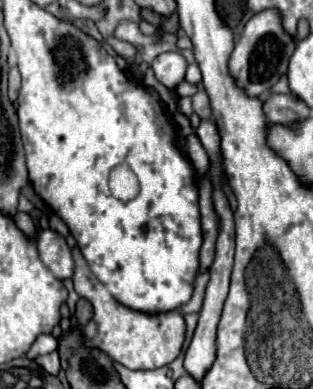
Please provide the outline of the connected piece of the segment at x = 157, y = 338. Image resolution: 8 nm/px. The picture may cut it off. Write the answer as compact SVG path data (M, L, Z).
M78 247L72 249L72 257L74 257L74 289L80 297L88 299L94 307L94 317L92 320L80 328L84 335L84 345L86 347L96 347L104 353L108 353L114 361L122 363L128 369L156 369L162 365L172 363L184 343L184 317L180 315L180 311L166 311L166 313L142 313L142 311L134 311L130 307L124 307L122 303L118 303L108 289L92 275L92 271L88 269L88 263L84 261L82 253Z

